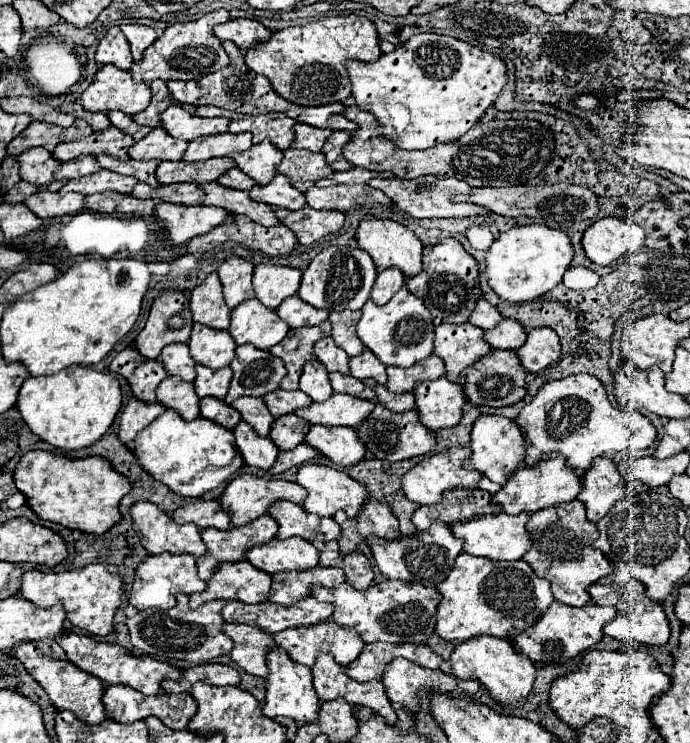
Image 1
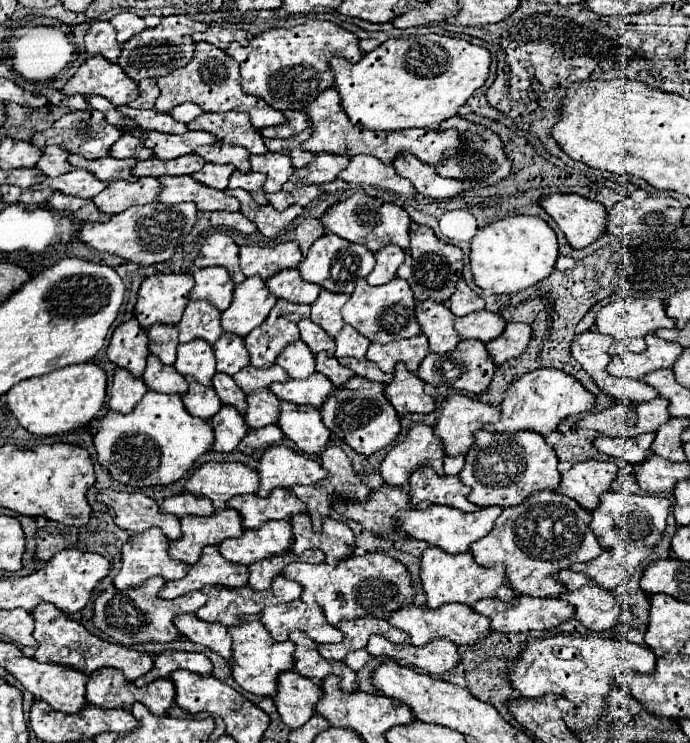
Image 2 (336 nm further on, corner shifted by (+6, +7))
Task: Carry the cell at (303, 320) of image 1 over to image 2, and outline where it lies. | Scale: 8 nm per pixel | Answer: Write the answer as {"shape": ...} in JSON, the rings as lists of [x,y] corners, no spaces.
{"shape":[[[281,270],[267,280],[267,288],[273,296],[293,302],[293,304],[313,304],[321,292],[321,286],[305,282],[299,270]]]}

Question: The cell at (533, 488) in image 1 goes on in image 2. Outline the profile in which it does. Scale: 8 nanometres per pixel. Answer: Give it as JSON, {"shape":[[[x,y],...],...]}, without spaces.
{"shape":[[[487,432],[475,434],[475,446],[465,456],[465,468],[459,474],[461,482],[471,486],[469,502],[485,506],[517,506],[531,494],[541,490],[557,490],[561,474],[557,470],[555,450],[537,432]]]}

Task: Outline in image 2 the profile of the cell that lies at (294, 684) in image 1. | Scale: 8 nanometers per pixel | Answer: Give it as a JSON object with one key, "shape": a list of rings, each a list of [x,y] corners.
{"shape":[[[247,616],[245,624],[229,628],[229,634],[233,636],[233,660],[231,660],[233,680],[251,694],[273,698],[277,694],[279,674],[293,668],[295,644],[291,640],[275,642],[269,630],[261,624],[261,616]]]}

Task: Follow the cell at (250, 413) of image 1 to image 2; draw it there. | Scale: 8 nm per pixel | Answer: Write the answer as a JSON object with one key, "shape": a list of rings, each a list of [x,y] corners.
{"shape":[[[215,374],[213,376],[213,388],[219,396],[219,400],[223,404],[229,404],[229,406],[235,406],[235,410],[239,414],[245,414],[247,410],[247,398],[245,398],[245,392],[233,382],[231,376],[227,374]]]}

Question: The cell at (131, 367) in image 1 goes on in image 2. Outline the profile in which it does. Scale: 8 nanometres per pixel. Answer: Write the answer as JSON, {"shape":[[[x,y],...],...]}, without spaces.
{"shape":[[[135,318],[115,328],[107,348],[107,358],[115,366],[129,370],[135,378],[141,378],[147,366],[147,356],[147,332],[139,326]]]}

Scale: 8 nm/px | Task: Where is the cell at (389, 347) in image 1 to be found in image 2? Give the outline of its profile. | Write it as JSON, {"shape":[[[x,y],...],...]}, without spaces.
{"shape":[[[365,278],[357,280],[355,292],[343,306],[343,320],[345,324],[353,326],[357,332],[361,332],[371,342],[389,344],[393,340],[411,338],[421,332],[421,326],[415,318],[415,298],[409,288],[409,284],[401,278],[393,278],[393,282],[387,282],[383,286],[369,286]]]}

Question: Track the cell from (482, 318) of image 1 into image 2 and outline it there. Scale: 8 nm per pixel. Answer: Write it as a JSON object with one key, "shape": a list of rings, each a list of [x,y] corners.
{"shape":[[[461,278],[461,280],[457,282],[457,290],[455,290],[455,294],[449,298],[449,304],[447,304],[447,306],[451,308],[451,312],[453,312],[455,316],[467,316],[467,314],[471,314],[471,312],[483,310],[483,308],[485,308],[485,300],[483,300],[477,292],[473,292],[473,290],[465,284],[465,280]]]}

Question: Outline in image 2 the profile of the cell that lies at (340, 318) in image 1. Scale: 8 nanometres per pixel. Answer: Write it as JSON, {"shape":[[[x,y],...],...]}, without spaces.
{"shape":[[[321,290],[319,298],[311,304],[311,320],[319,324],[329,336],[337,336],[345,326],[341,318],[341,308],[349,300],[347,294],[333,294],[329,290]]]}

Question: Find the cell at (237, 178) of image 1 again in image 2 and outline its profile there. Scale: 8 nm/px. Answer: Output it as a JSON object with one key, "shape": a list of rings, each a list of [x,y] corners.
{"shape":[[[205,164],[199,172],[193,174],[193,178],[205,186],[217,188],[217,190],[225,190],[229,176],[233,174],[233,166],[229,164]]]}

